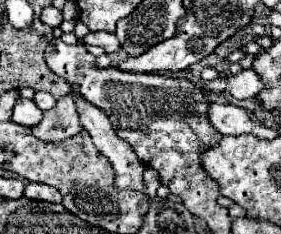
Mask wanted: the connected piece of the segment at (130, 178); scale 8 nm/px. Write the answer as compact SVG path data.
M71 92L71 96L77 102L77 110L81 114L81 126L91 134L95 148L111 162L115 170L115 186L121 190L135 190L145 194L145 182L143 182L145 166L133 154L131 146L125 140L117 138L107 114L91 106L77 92Z

